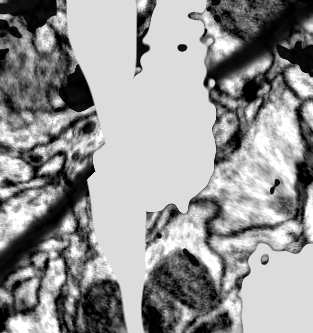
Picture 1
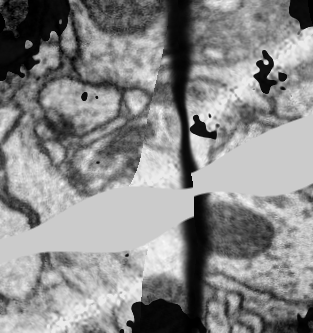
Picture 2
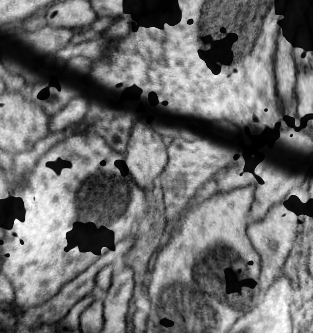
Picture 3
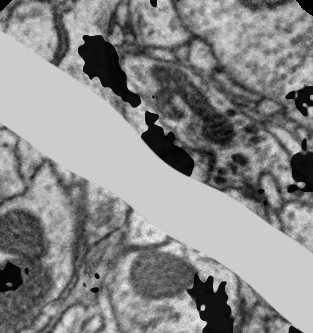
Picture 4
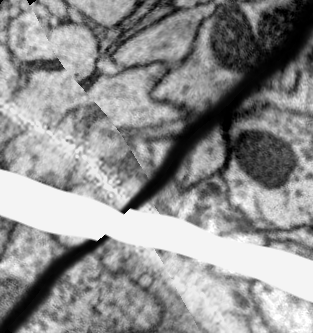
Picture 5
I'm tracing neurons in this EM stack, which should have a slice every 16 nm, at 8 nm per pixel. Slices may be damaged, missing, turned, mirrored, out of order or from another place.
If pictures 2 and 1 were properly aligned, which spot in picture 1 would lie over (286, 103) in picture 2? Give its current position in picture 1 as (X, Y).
(20, 171)

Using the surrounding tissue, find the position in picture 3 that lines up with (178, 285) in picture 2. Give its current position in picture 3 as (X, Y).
(207, 252)

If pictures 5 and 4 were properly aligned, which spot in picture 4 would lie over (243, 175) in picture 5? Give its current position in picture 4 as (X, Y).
(177, 254)

